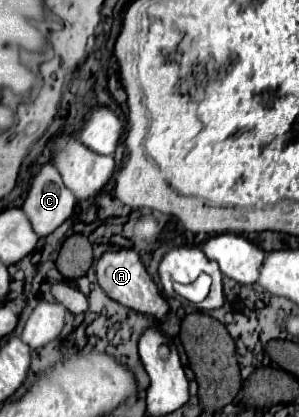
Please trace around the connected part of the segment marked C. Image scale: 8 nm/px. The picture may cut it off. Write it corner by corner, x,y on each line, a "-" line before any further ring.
41,165
23,201
23,211
27,213
35,233
39,237
53,233
73,213
73,207
75,195
63,185
55,165

